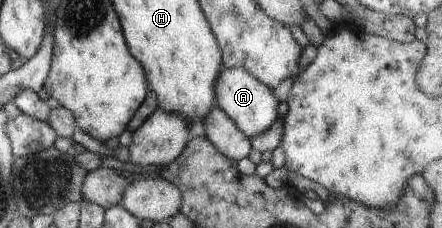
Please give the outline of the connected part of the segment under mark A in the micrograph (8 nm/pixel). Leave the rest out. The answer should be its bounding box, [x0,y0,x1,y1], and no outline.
[215,68,279,136]

